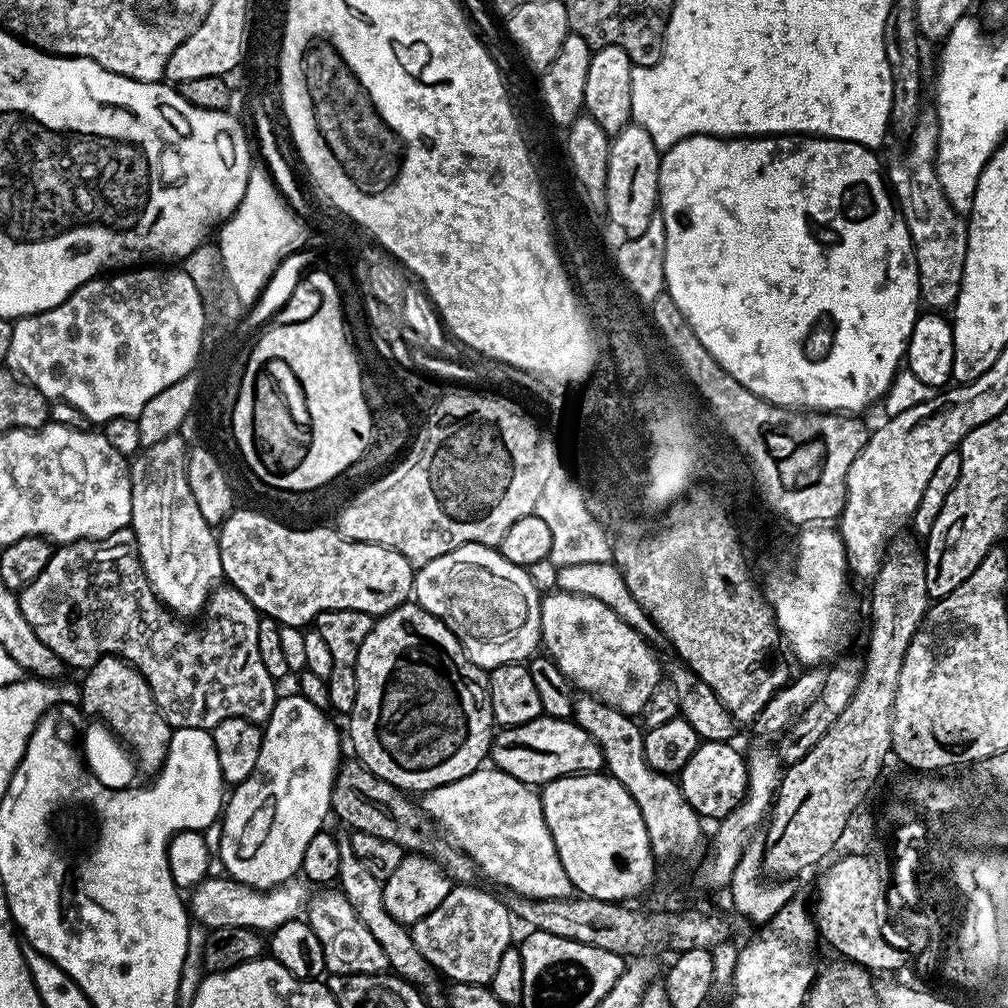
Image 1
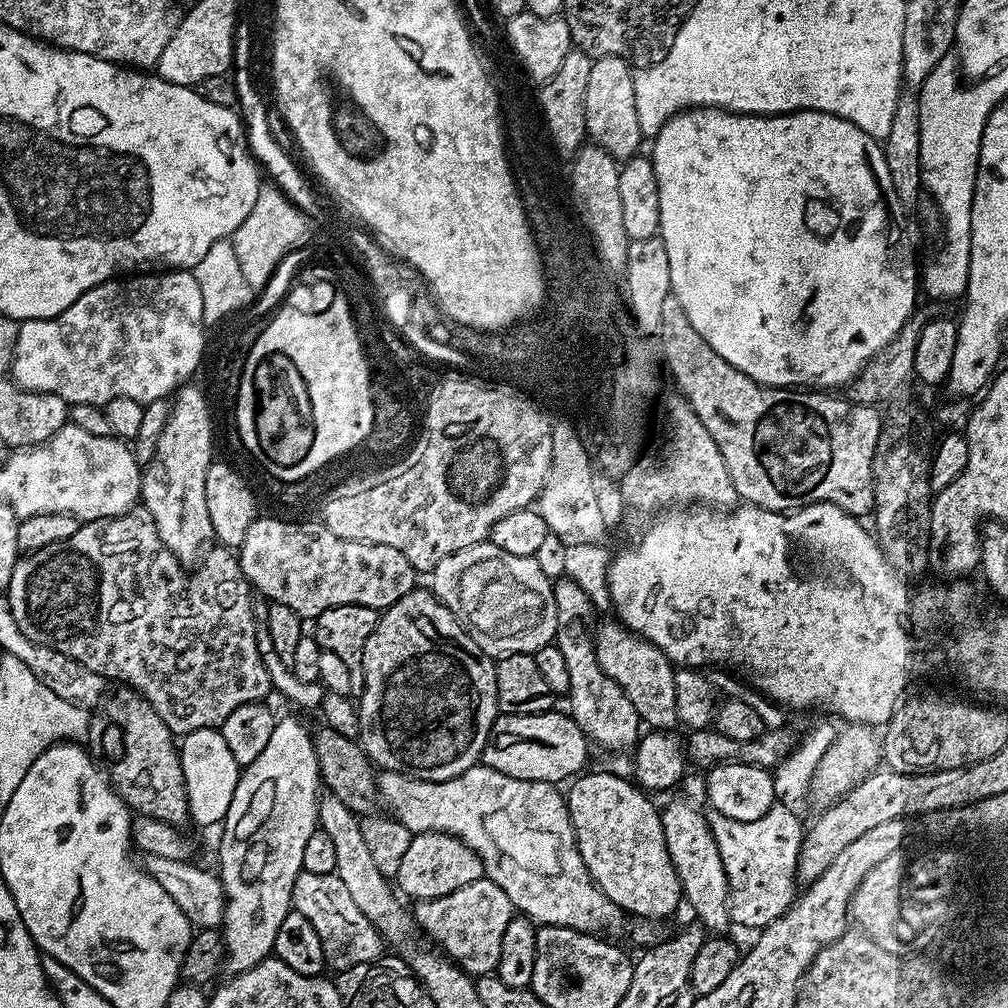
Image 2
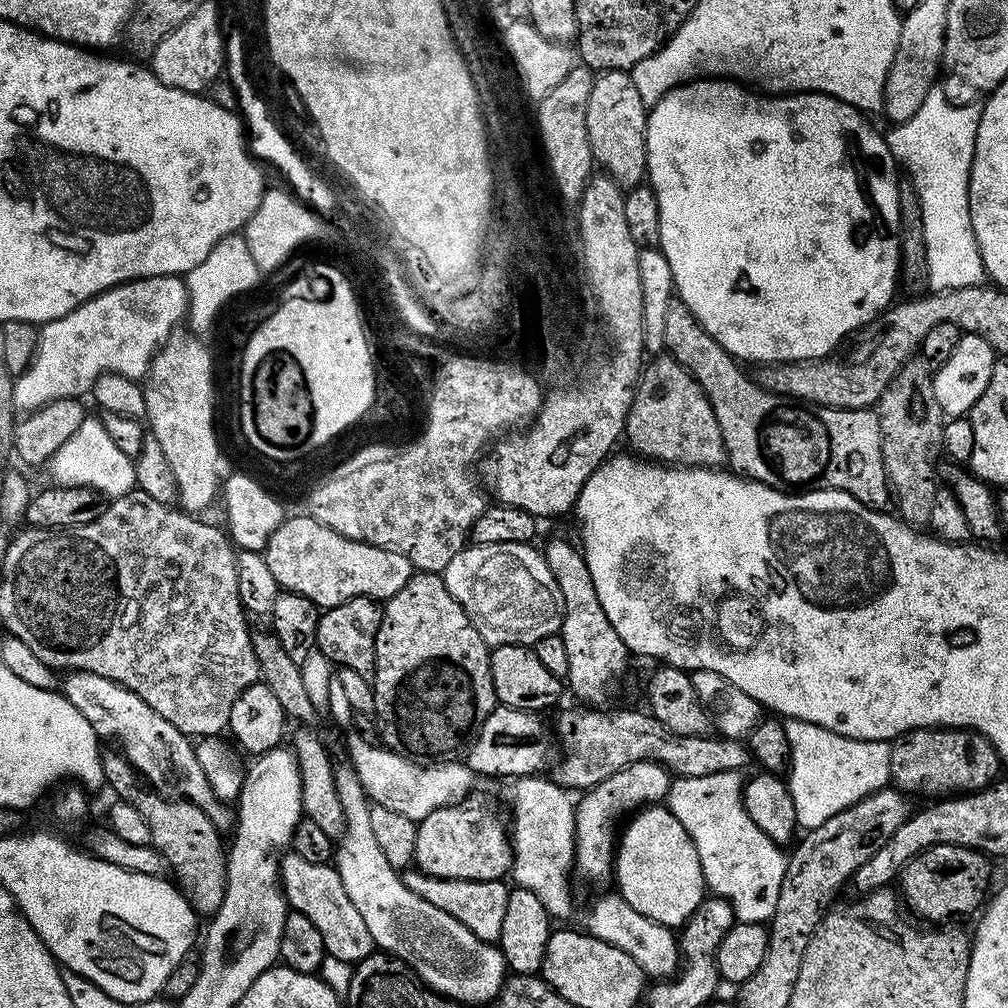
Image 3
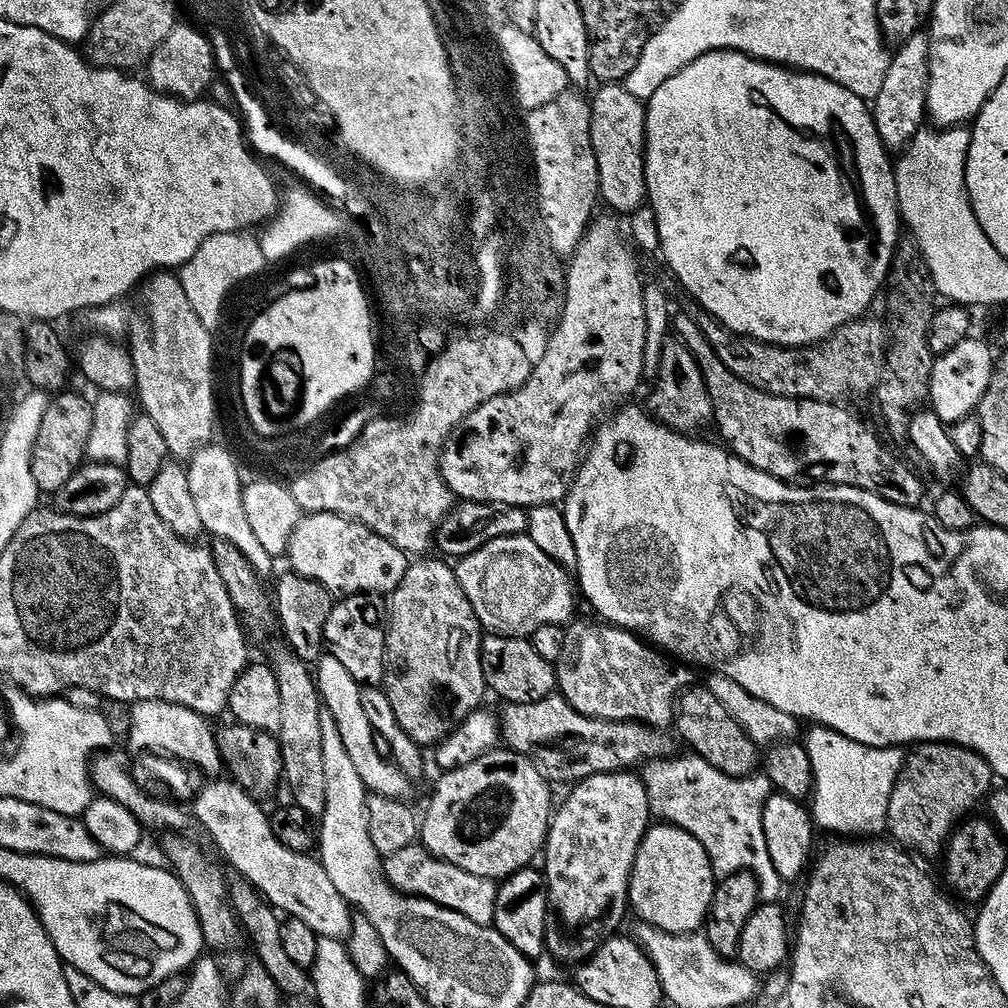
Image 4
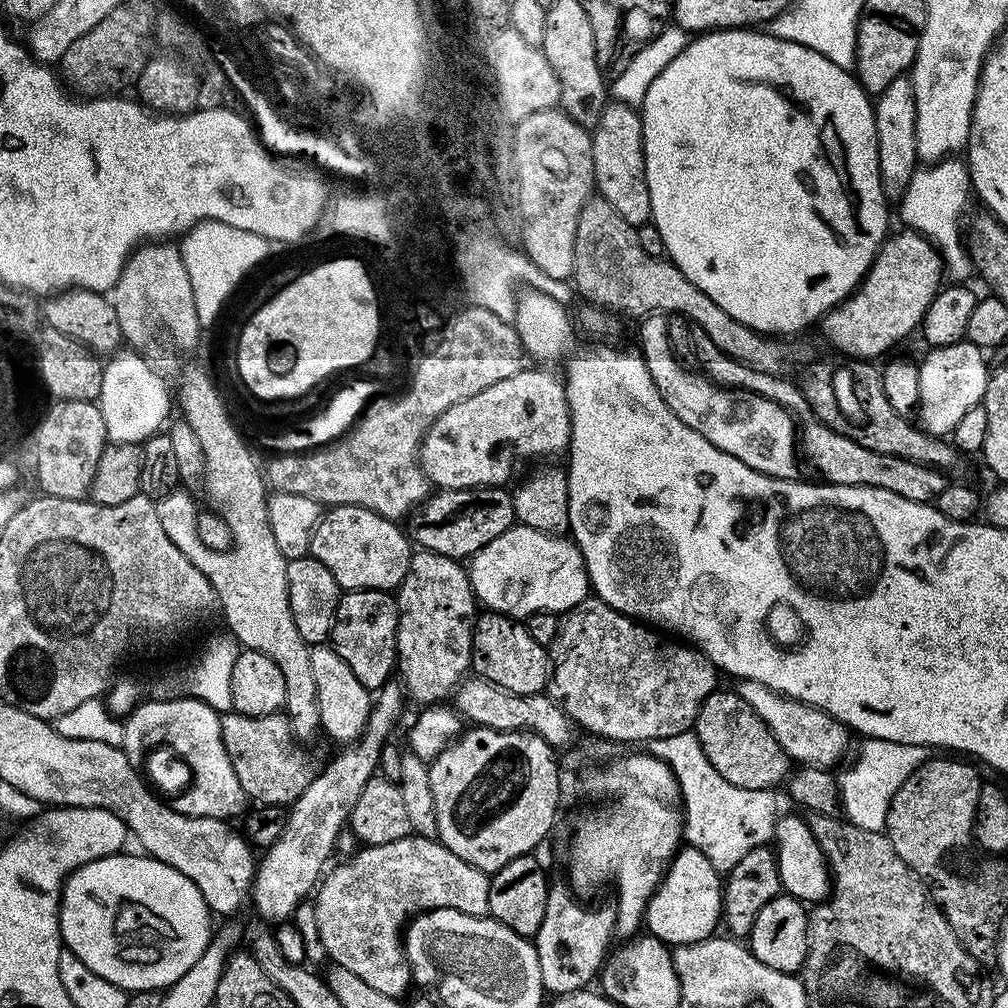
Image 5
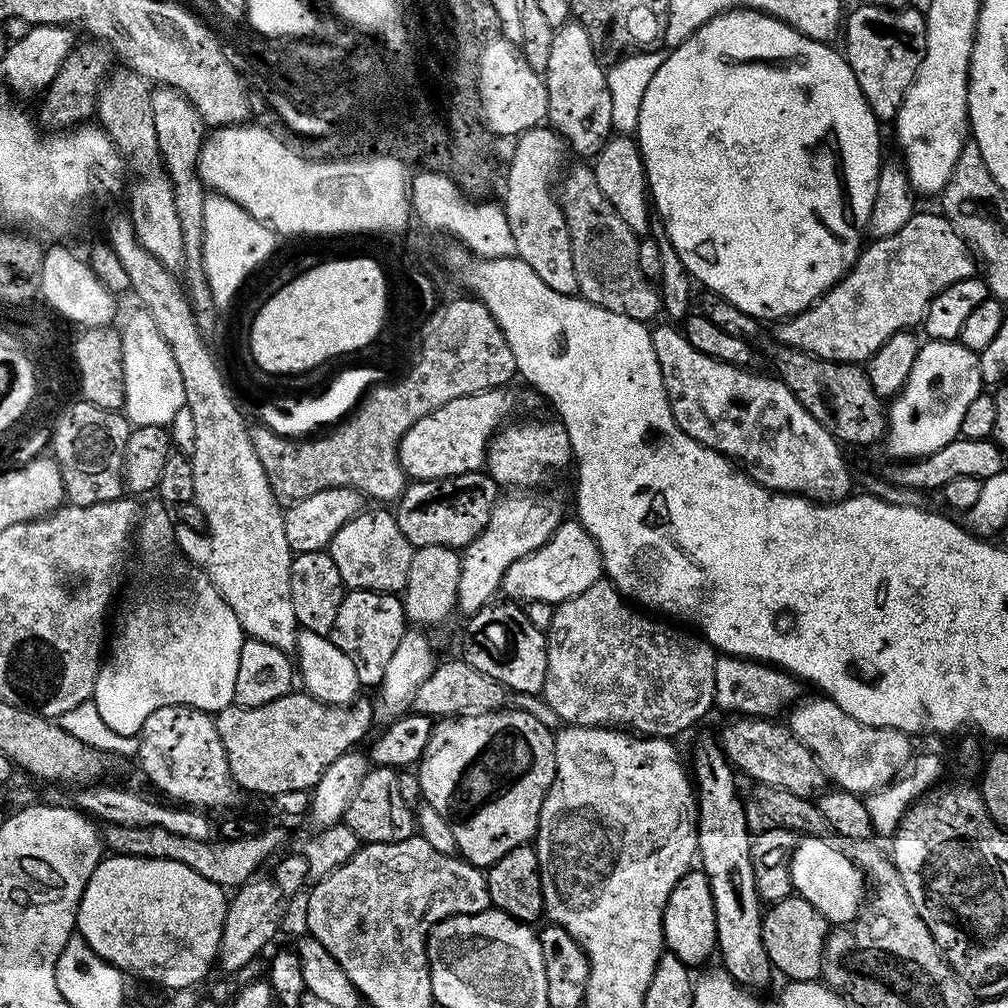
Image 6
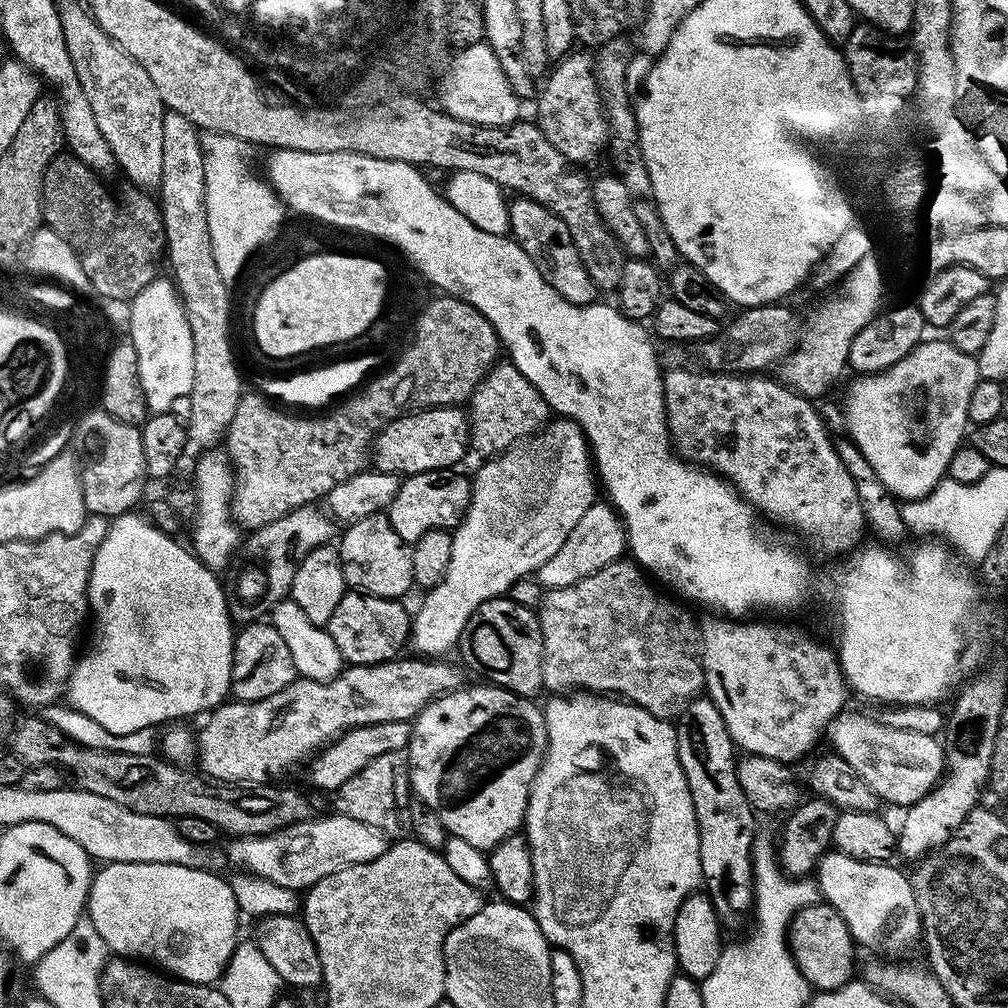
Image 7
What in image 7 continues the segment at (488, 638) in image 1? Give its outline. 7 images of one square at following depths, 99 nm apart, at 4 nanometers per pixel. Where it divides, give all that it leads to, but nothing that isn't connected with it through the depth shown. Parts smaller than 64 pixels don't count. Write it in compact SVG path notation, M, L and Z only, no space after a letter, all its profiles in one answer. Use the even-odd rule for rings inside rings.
M603 503L592 504L590 510L586 510L586 514L582 514L578 526L574 526L574 530L570 530L570 538L566 538L566 542L562 542L558 554L554 554L554 558L550 558L550 562L546 562L540 567L538 580L545 589L574 586L574 582L602 570L602 566L613 564L625 555L626 537L623 523L616 509Z

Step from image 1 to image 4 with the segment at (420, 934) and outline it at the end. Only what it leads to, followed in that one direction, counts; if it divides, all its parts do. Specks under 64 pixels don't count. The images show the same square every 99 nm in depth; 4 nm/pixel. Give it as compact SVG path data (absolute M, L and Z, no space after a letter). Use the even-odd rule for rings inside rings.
M419 842L402 850L394 850L394 854L383 857L382 863L384 879L400 892L406 892L410 896L421 896L423 900L441 904L466 918L478 918L481 924L491 925L497 881L470 874L470 870L462 870L462 866L454 866L438 858L433 852L427 852Z

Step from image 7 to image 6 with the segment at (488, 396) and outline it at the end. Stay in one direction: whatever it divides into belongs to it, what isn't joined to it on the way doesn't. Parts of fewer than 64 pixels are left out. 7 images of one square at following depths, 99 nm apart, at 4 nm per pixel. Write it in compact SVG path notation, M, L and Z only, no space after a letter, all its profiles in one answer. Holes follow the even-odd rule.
M559 419L552 420L524 420L521 424L505 423L504 427L492 437L488 444L486 457L486 471L496 479L496 483L508 490L540 490L543 484L548 484L555 478L556 472L573 463L570 438L566 434L564 425Z

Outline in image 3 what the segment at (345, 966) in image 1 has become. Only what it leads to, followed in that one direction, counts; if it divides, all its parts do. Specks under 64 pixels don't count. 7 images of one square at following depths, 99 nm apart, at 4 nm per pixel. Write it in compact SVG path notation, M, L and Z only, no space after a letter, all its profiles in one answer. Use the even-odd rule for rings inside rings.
M295 854L279 861L280 887L289 909L306 914L314 926L318 926L318 934L322 934L324 951L334 958L342 958L342 962L355 966L359 960L365 960L374 951L370 938L370 930L366 930L366 921L358 914L354 902L346 894L346 886L342 886L342 878L336 873L331 863L319 864L306 862L306 858Z

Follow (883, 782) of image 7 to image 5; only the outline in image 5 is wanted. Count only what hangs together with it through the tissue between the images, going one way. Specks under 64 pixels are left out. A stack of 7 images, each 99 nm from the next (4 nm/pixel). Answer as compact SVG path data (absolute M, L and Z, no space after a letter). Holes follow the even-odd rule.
M753 680L739 681L734 691L754 710L774 734L775 740L782 746L789 759L801 765L832 768L844 756L848 748L849 729L833 716L818 707L812 707L801 700L780 696L776 691L766 688Z

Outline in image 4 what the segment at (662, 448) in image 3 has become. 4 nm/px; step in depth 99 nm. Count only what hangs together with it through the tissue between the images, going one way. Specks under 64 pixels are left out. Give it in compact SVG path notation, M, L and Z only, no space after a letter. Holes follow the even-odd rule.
M675 334L665 336L662 350L658 354L658 370L654 373L652 393L648 396L646 408L660 423L673 428L676 432L696 434L699 428L713 423L712 403L706 390L706 382L702 378L702 370L690 354L690 346L682 342Z

